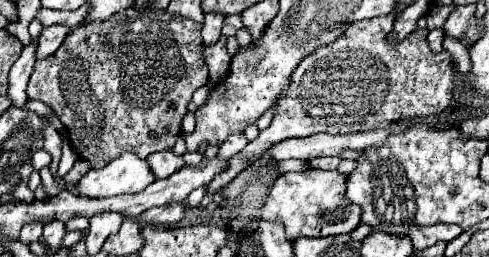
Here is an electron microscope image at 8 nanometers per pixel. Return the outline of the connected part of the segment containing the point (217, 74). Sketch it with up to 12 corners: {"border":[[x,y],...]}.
{"border":[[224,36],[204,48],[210,80],[222,82],[230,68]]}

